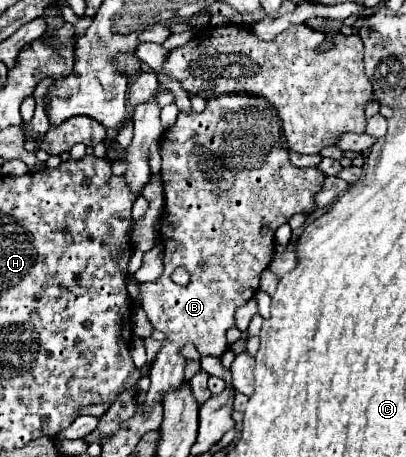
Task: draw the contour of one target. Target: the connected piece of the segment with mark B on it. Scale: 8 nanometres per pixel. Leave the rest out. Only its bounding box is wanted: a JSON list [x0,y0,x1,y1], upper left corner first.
[139,94,325,412]

